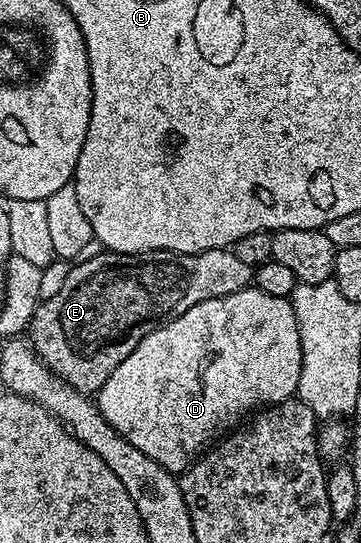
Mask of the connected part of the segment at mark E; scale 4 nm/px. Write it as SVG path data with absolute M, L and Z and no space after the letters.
M233 248L209 249L199 253L173 253L172 251L160 251L159 249L153 249L147 253L98 251L95 257L90 257L87 261L84 260L79 260L77 264L71 267L66 280L64 280L64 285L56 295L52 295L51 298L46 300L40 300L35 313L31 317L28 340L34 346L39 361L44 362L57 377L64 379L64 383L68 383L76 391L87 395L97 394L98 390L104 387L104 383L108 383L108 375L112 375L112 371L116 371L116 367L120 367L120 363L124 363L124 359L128 359L128 355L132 355L132 351L136 351L140 339L147 337L153 329L165 325L171 317L184 315L184 311L188 311L188 307L196 307L196 303L204 303L204 299L220 299L224 295L236 295L236 291L251 288L255 270L255 266L243 263L241 259L236 259Z

